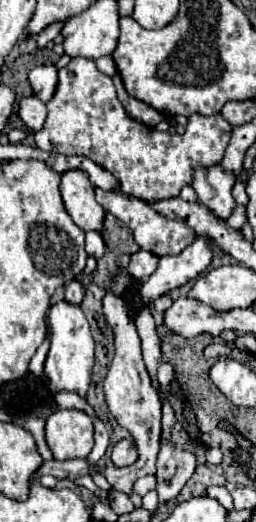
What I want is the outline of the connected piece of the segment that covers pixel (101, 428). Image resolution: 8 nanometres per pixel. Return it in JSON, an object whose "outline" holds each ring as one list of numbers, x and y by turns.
{"outline":[[95,417,95,447,93,447,93,451,87,455,87,461,89,461,89,463,97,463,97,461,105,455,107,445,109,445,109,431,107,431,107,427]]}

